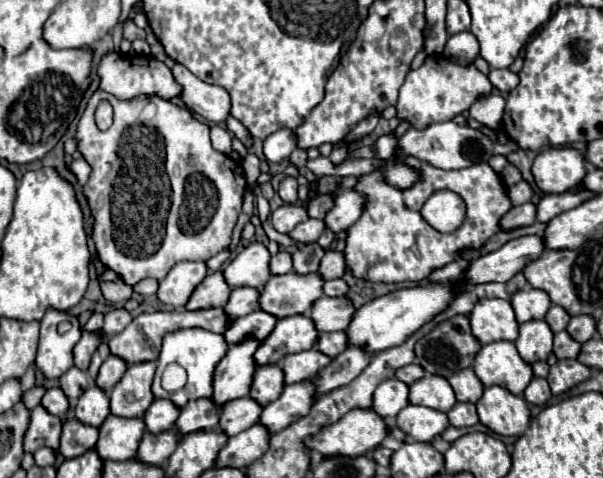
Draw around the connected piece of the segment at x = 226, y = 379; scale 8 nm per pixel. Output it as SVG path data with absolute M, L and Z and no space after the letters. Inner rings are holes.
M244 341L242 345L230 345L226 357L218 363L212 381L214 393L210 397L218 407L248 395L250 381L254 375L254 361L250 361L254 349L258 349L258 341Z

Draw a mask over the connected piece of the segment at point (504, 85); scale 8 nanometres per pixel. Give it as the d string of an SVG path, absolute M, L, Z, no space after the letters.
M490 69L488 79L494 85L494 89L504 93L504 95L518 85L518 75L512 73L510 69Z

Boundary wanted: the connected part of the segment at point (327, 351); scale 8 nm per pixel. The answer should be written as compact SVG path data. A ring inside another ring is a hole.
M336 331L336 333L318 333L318 341L316 341L316 349L328 357L336 357L338 353L342 353L346 349L346 333L344 331Z

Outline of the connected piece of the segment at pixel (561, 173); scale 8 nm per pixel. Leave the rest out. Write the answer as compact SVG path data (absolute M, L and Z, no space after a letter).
M550 147L534 159L532 175L540 191L548 195L566 193L572 191L586 175L584 163L584 155L572 147Z

